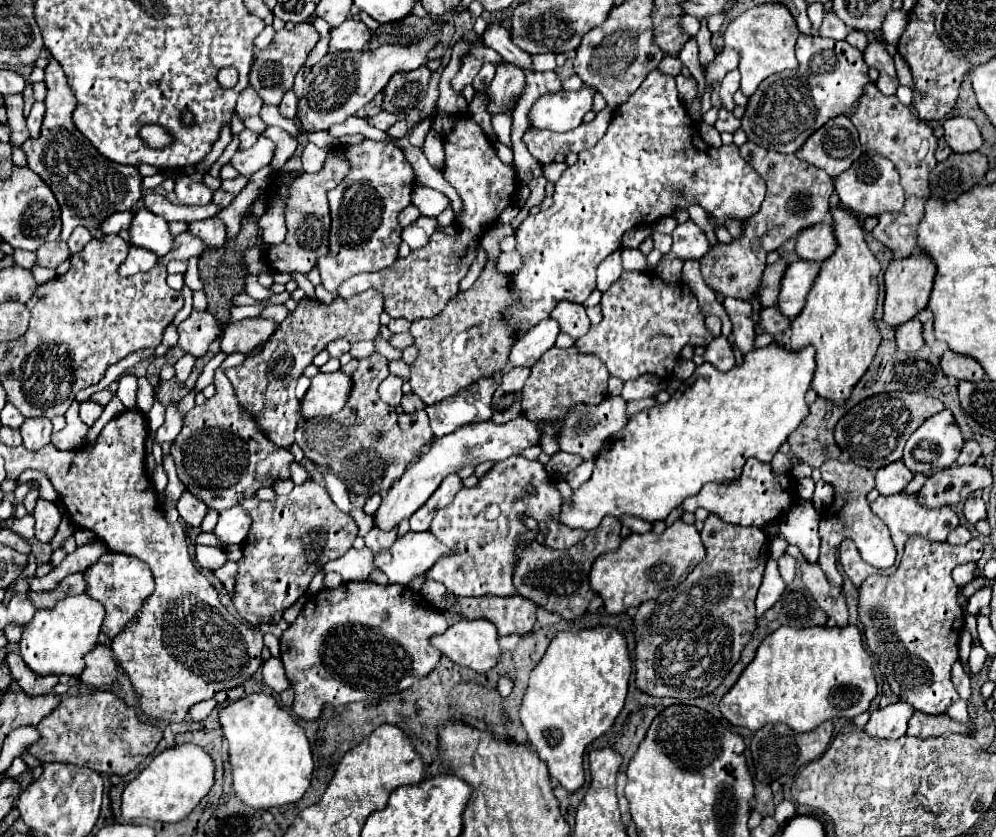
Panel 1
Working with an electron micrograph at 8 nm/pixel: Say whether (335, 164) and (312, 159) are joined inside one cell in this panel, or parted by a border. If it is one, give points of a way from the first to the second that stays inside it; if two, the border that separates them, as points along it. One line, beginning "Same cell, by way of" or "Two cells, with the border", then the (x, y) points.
Two cells, with the border (304, 172), (316, 173), (320, 171), (324, 166), (326, 157), (330, 153), (345, 155), (350, 160), (351, 167), (348, 175), (340, 183)

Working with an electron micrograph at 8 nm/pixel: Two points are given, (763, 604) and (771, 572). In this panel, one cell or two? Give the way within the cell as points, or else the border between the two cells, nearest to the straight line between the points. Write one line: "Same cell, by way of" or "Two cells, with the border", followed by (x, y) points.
Same cell, by way of (771, 598)

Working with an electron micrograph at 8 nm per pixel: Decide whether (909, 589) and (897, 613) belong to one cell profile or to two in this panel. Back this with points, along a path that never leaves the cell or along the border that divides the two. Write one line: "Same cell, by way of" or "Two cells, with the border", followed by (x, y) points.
Same cell, by way of (907, 610)

